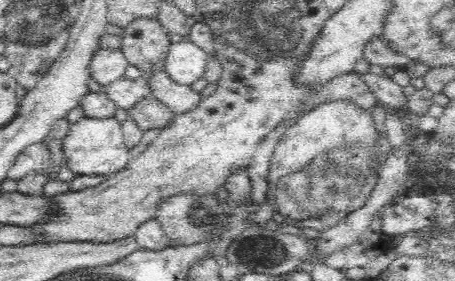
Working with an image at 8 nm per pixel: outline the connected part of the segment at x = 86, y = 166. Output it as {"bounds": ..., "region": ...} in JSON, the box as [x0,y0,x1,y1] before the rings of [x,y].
{"bounds":[62,118,131,175],"region":[[[115,118],[83,120],[73,123],[62,141],[63,158],[69,171],[76,175],[113,174],[127,165],[131,155],[123,146],[121,123]]]}

